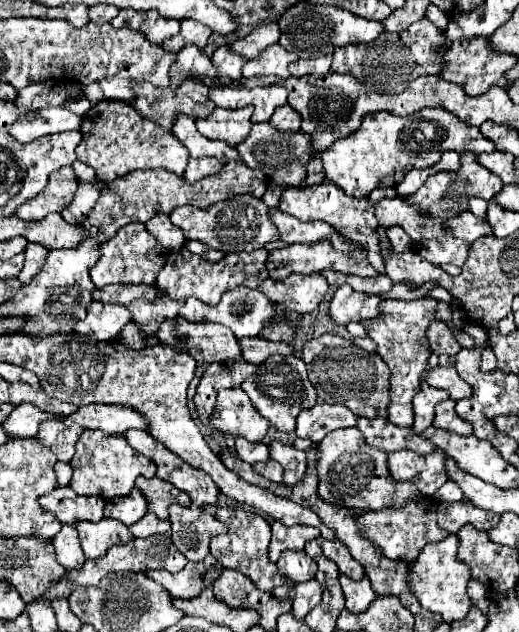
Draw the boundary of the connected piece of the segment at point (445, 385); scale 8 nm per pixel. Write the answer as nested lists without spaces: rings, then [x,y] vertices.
[[[436,366],[432,370],[426,372],[424,380],[434,386],[434,388],[442,388],[450,394],[452,400],[462,400],[462,398],[470,398],[470,386],[458,376],[458,372],[454,370],[454,366]]]

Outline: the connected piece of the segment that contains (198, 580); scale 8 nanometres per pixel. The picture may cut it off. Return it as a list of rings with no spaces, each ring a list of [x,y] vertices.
[[[208,556],[208,558],[210,558],[210,564],[188,562],[186,568],[178,574],[170,574],[166,570],[148,570],[146,576],[158,582],[174,598],[194,598],[194,594],[210,586],[210,582],[218,578],[218,574],[222,574],[222,566],[218,566],[214,556]]]

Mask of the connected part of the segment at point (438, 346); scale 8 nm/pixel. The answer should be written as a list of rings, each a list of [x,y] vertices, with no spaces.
[[[434,322],[434,326],[430,326],[428,340],[430,340],[432,352],[438,356],[442,356],[442,354],[454,356],[460,350],[460,344],[456,342],[452,330],[444,322]]]

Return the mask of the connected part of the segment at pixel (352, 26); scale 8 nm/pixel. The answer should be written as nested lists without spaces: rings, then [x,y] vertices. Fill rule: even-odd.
[[[300,2],[286,10],[280,16],[280,44],[288,50],[298,54],[300,58],[320,58],[332,54],[336,46],[348,46],[356,42],[372,42],[384,32],[384,26],[374,20],[358,18],[348,10],[334,8],[334,6],[320,6],[312,2]]]

